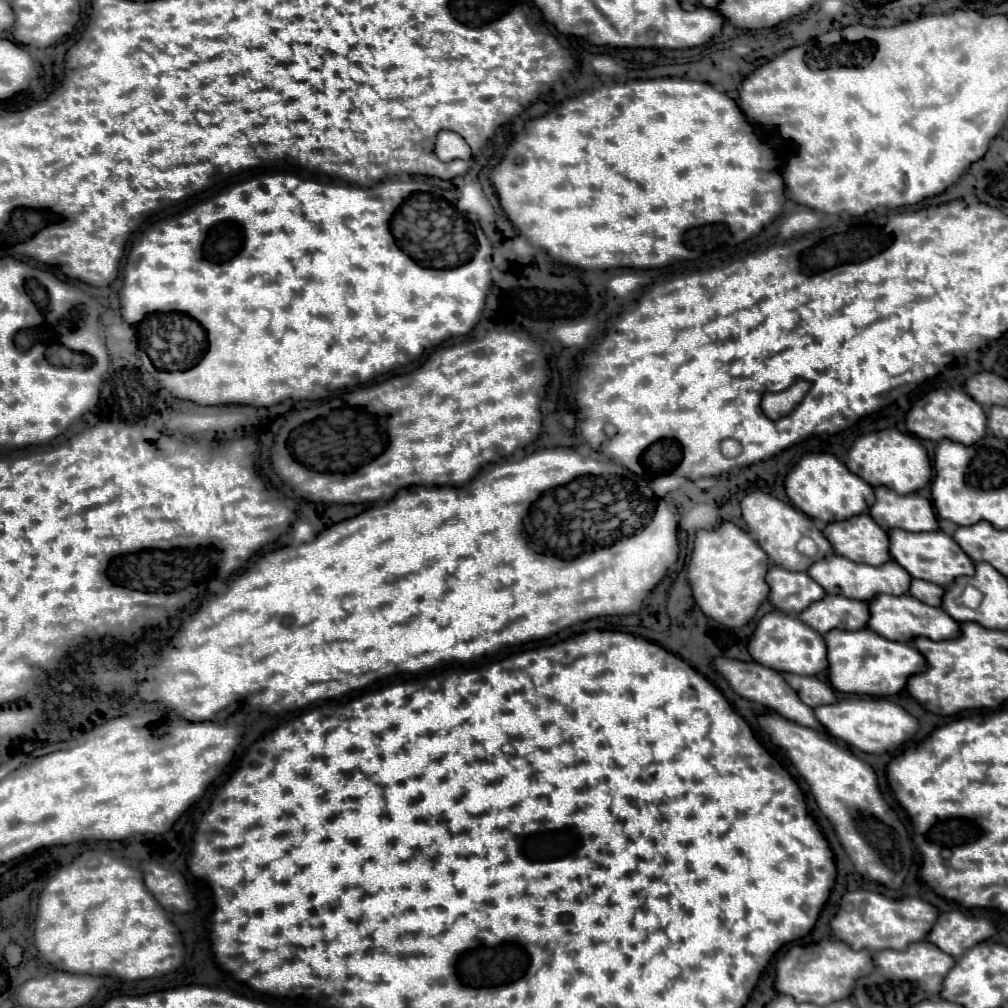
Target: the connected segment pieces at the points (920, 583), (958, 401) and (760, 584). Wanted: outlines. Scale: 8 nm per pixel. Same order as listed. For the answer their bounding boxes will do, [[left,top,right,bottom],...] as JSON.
[[910,580,944,606],[906,388,986,446],[688,522,770,628]]

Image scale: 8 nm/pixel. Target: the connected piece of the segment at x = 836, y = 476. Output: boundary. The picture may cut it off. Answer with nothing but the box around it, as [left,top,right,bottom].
[786,452,874,524]

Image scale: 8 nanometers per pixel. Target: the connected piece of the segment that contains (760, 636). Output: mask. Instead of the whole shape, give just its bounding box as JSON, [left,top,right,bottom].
[748,612,826,676]

